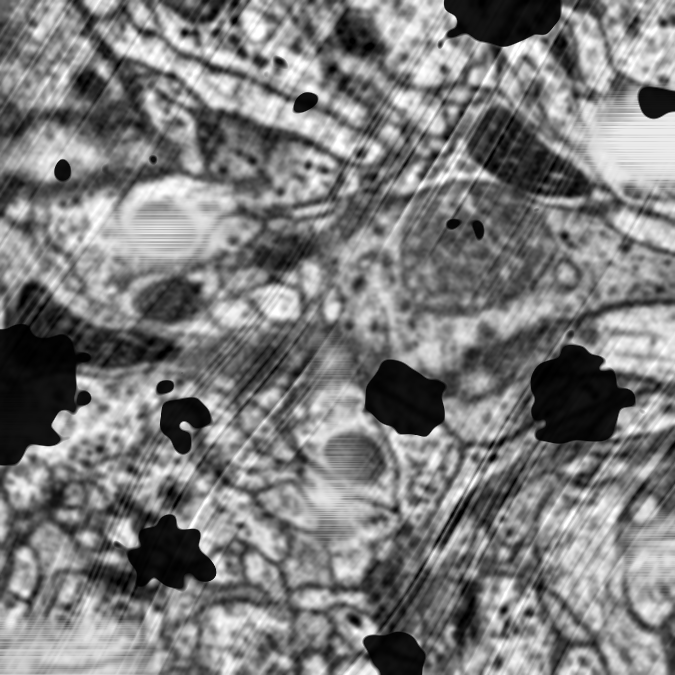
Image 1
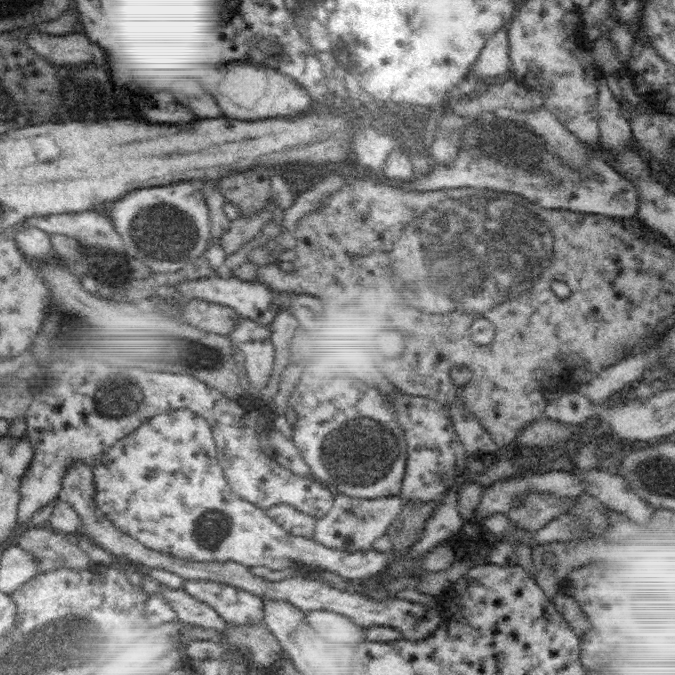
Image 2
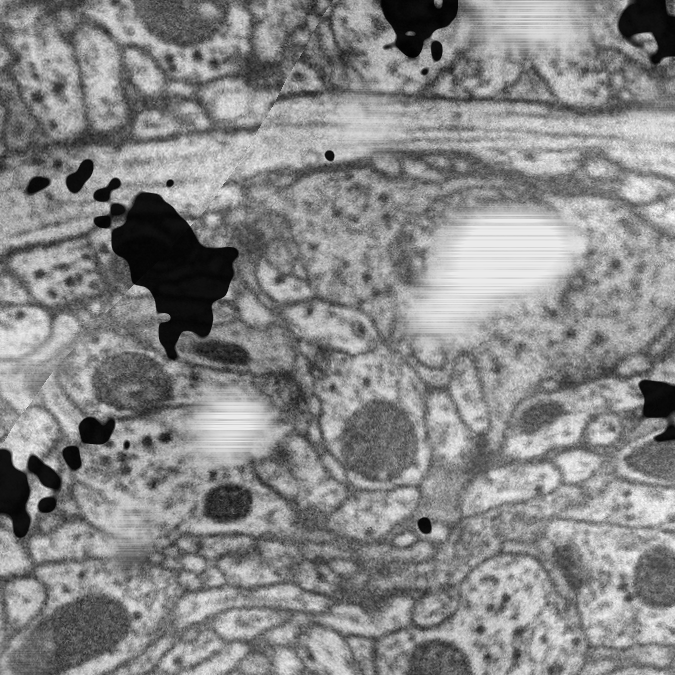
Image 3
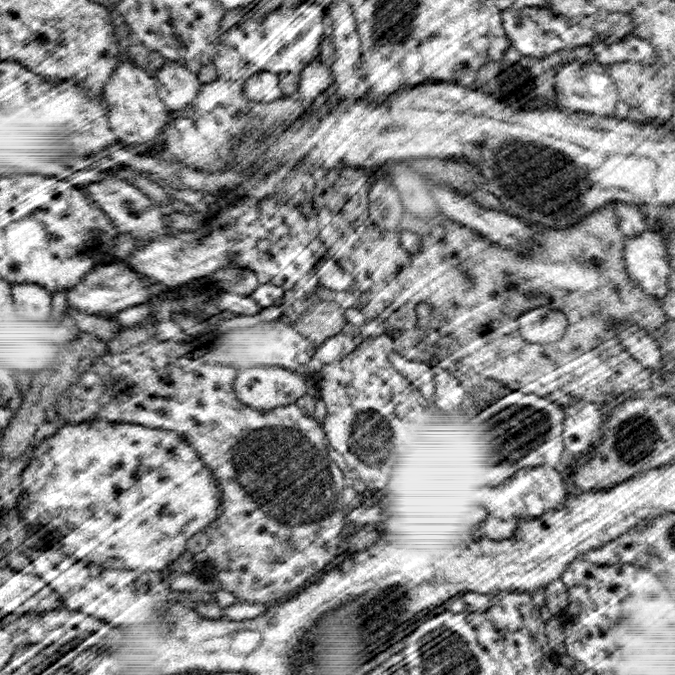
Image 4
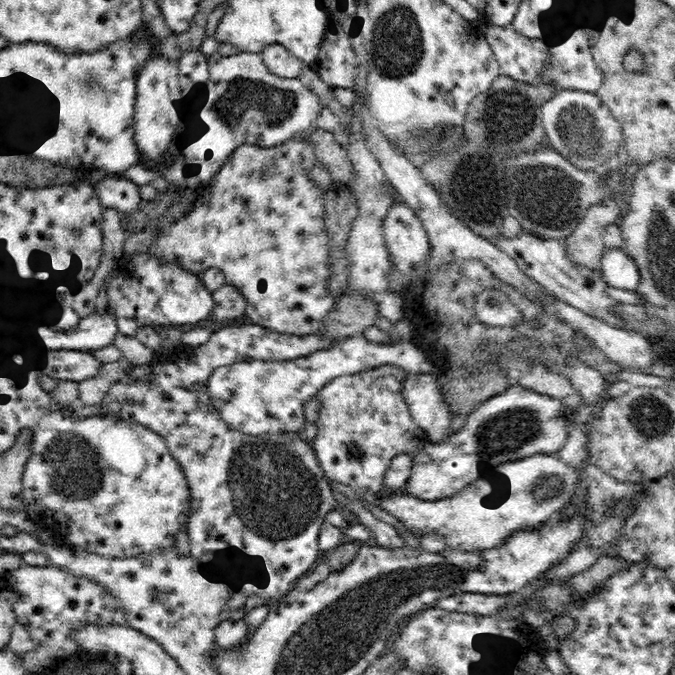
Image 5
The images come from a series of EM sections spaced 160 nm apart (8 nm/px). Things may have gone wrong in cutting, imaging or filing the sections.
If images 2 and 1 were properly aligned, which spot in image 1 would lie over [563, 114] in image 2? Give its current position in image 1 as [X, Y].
[555, 124]

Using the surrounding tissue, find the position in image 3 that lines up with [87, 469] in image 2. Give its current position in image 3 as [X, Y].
[101, 449]

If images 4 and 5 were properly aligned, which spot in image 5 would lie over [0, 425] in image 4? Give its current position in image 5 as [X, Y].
[10, 427]

